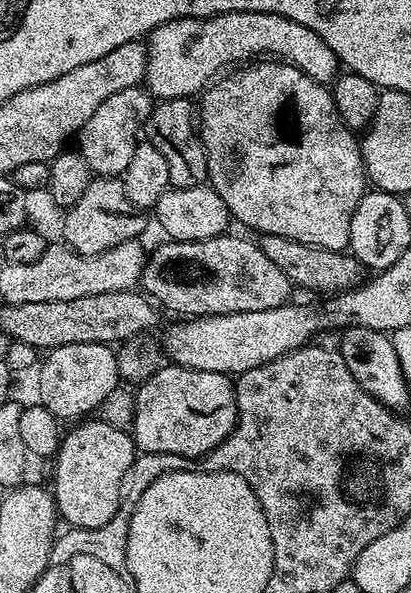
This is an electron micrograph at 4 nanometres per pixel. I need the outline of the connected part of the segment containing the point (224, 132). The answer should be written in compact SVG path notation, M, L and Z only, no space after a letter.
M255 60L250 64L240 65L230 76L223 76L212 82L206 90L202 91L199 100L197 129L199 138L203 141L203 147L207 149L207 182L215 189L217 196L221 196L232 219L236 223L239 221L241 225L248 226L251 230L259 230L260 235L285 236L289 240L297 240L301 244L309 244L317 248L346 251L349 246L349 224L353 220L353 212L357 212L357 204L362 200L369 183L363 168L360 139L341 120L331 90L324 83L313 80L313 76L305 76L301 68L293 68L287 62Z

